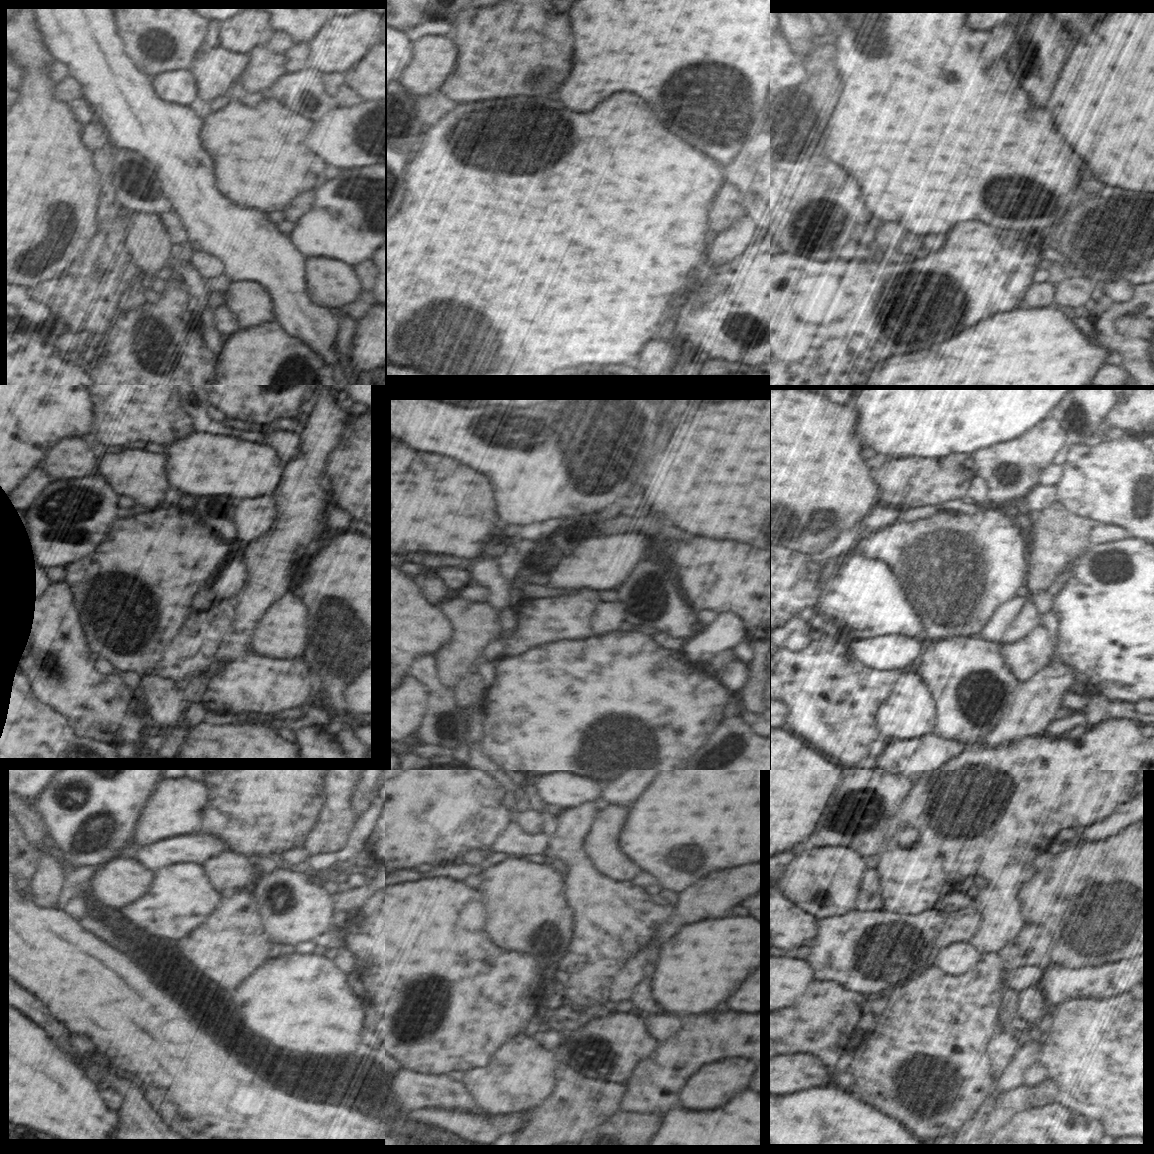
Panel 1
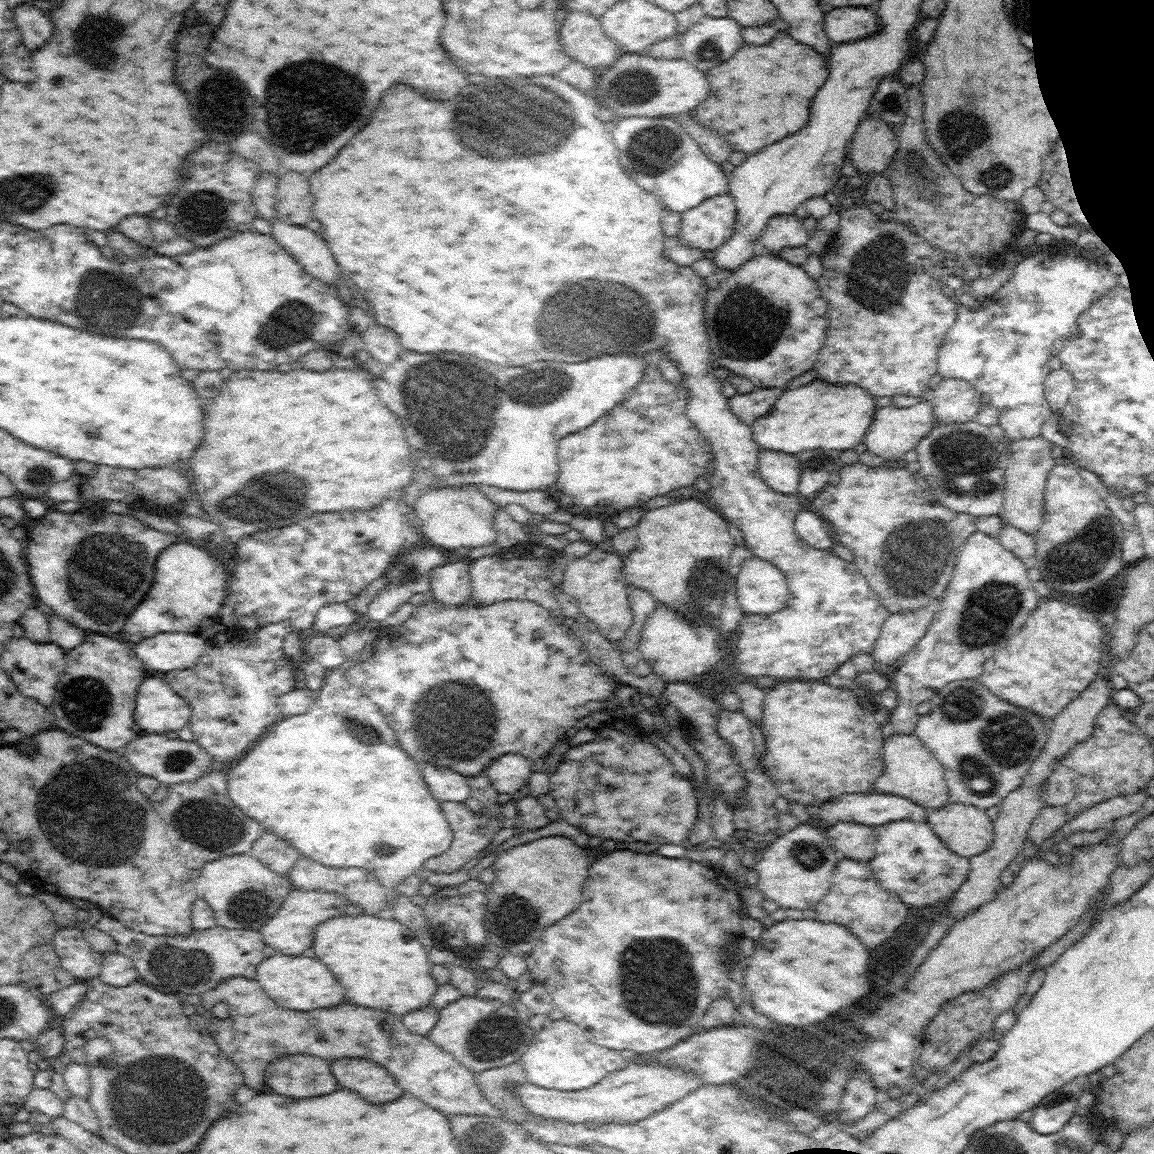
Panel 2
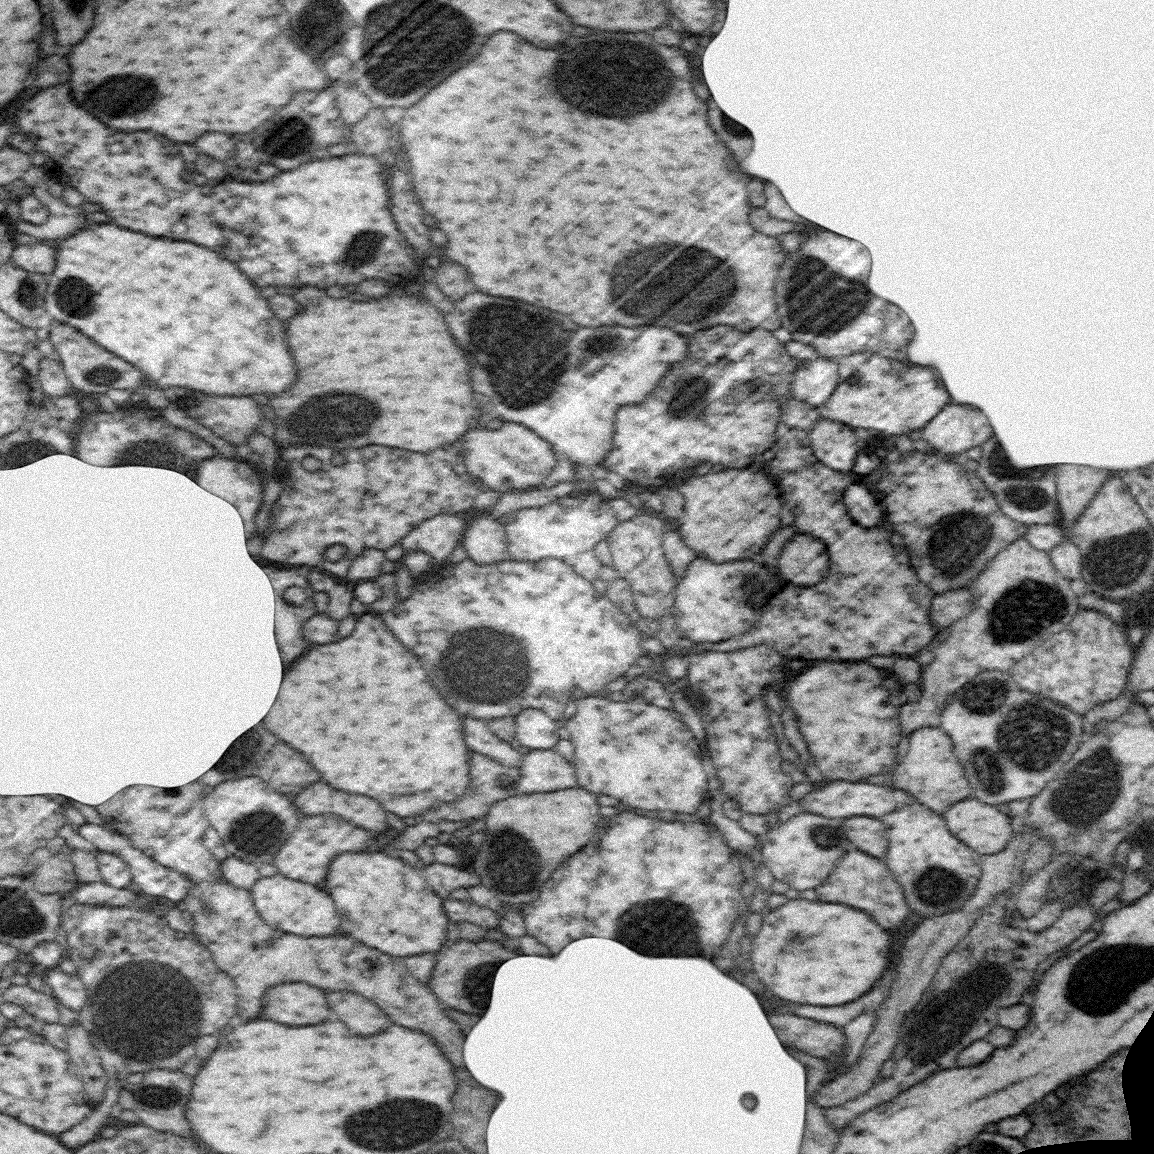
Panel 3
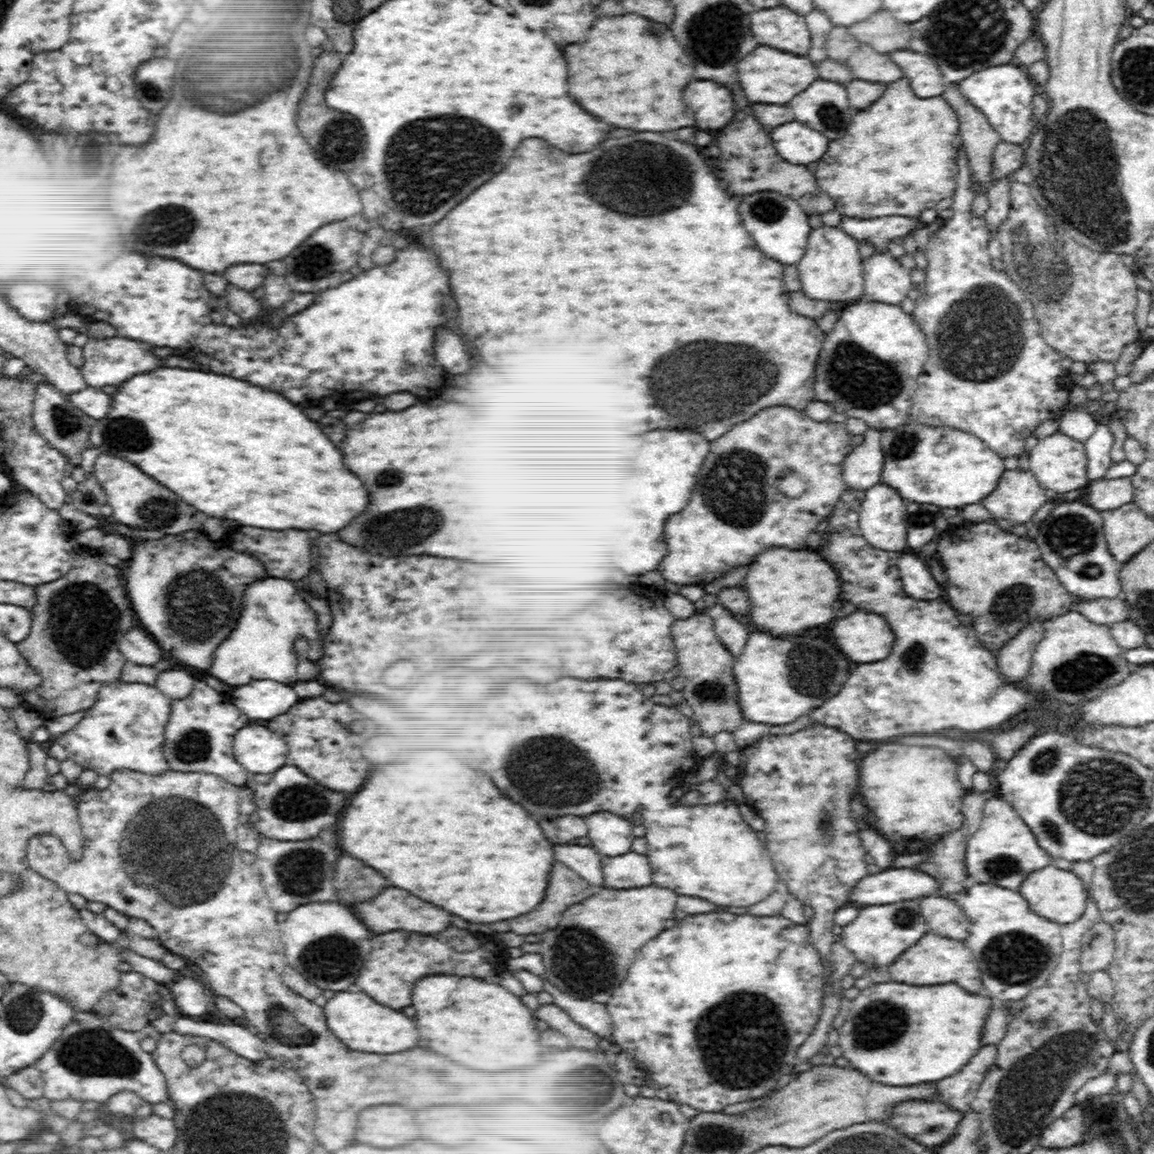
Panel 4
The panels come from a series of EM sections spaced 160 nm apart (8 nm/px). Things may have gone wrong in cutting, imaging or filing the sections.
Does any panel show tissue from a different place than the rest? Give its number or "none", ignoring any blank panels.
none

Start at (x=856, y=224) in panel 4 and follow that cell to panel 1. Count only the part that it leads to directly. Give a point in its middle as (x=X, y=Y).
(x=78, y=28)

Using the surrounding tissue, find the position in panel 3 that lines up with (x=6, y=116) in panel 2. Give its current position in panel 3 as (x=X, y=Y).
(x=101, y=20)

